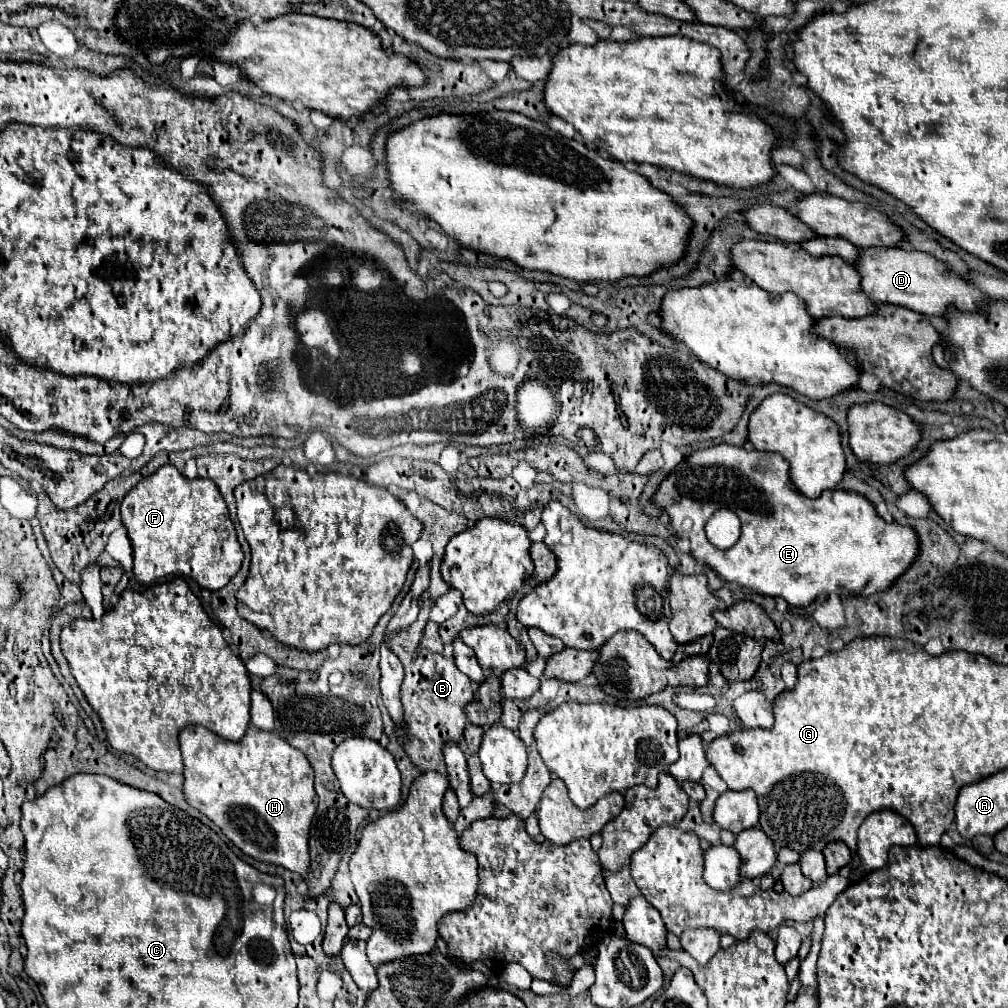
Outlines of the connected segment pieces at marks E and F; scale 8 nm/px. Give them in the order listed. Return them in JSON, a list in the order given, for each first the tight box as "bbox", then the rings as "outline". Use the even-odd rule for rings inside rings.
[{"bbox":[654,444,920,608],"outline":[[[718,444],[706,450],[696,450],[664,478],[654,500],[662,510],[668,512],[670,524],[678,538],[688,538],[692,542],[694,558],[708,564],[716,574],[720,574],[722,580],[736,582],[742,588],[754,588],[764,596],[780,596],[790,606],[798,608],[810,606],[818,596],[874,594],[888,590],[920,554],[916,530],[896,522],[884,522],[866,496],[836,488],[826,490],[816,500],[810,500],[792,484],[788,462],[780,454],[758,452],[752,448]],[[720,508],[730,508],[742,522],[742,538],[728,550],[718,550],[704,534],[708,518]]]},{"bbox":[122,464,244,590],"outline":[[[172,464],[158,468],[152,476],[140,480],[140,484],[128,492],[128,496],[122,500],[122,522],[128,528],[128,536],[132,540],[134,576],[140,584],[152,584],[158,578],[174,574],[192,578],[206,590],[220,590],[232,580],[244,560],[226,502],[220,496],[216,484],[208,478],[188,480]]]}]

